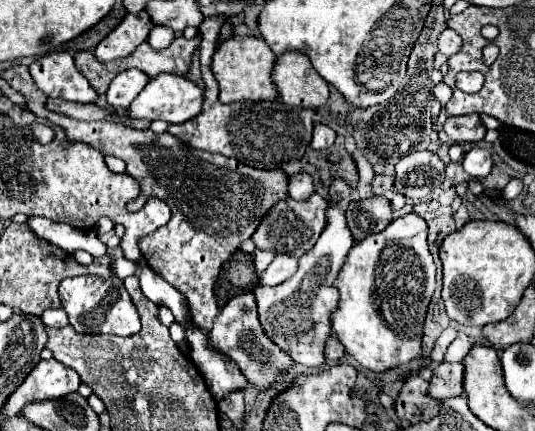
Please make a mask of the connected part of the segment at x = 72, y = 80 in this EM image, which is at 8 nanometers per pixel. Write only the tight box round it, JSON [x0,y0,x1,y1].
[30,52,98,104]

